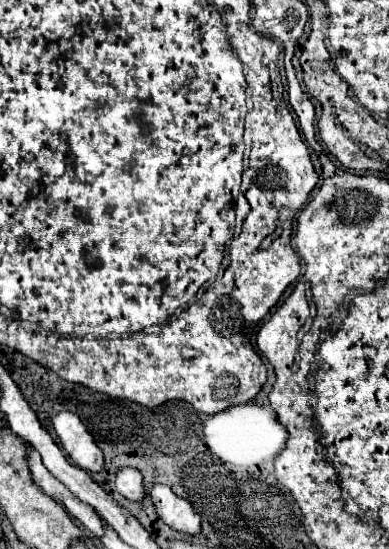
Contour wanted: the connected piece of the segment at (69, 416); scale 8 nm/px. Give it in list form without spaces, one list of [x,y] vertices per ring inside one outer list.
[[[61,411],[53,417],[55,433],[69,453],[71,461],[85,471],[101,471],[103,469],[103,453],[97,447],[91,433],[85,429],[81,419],[71,411]]]

